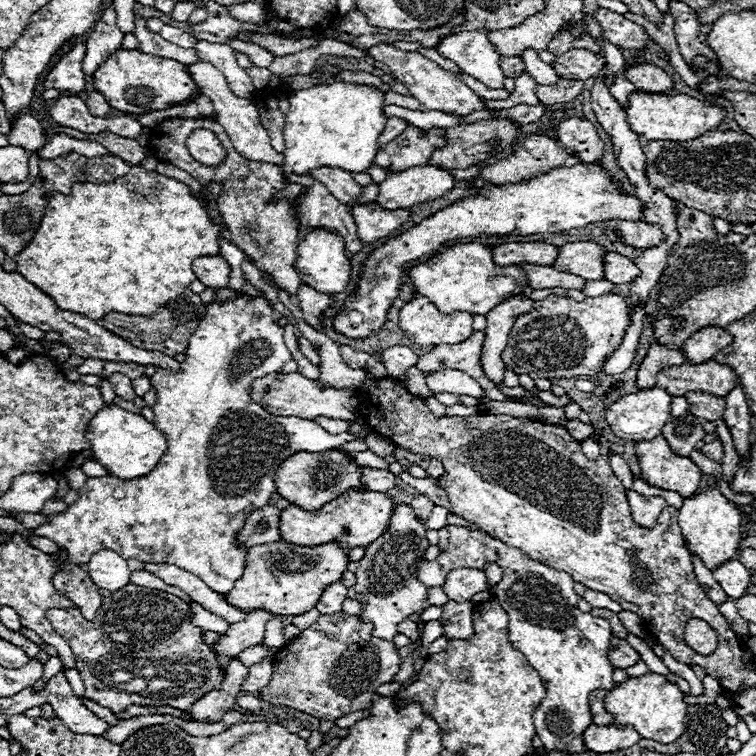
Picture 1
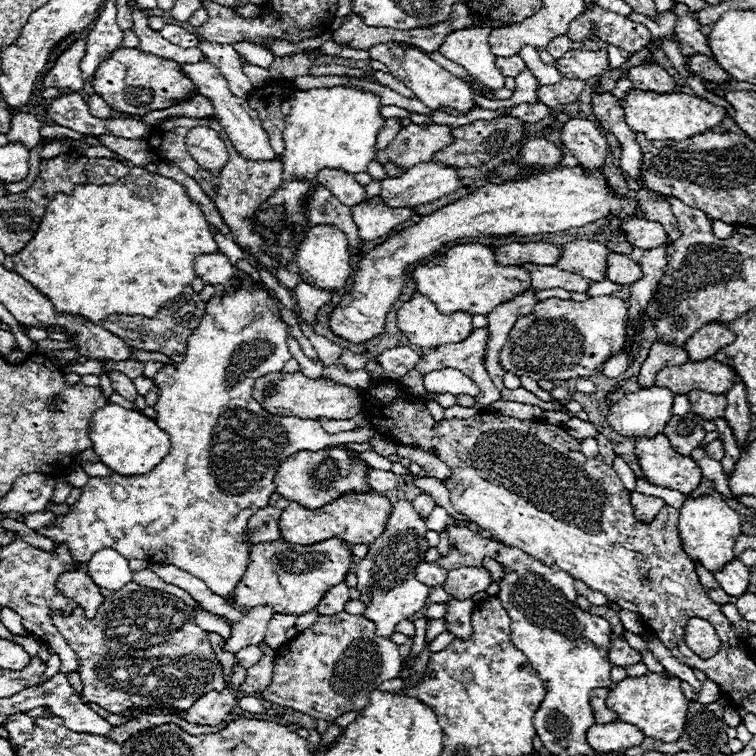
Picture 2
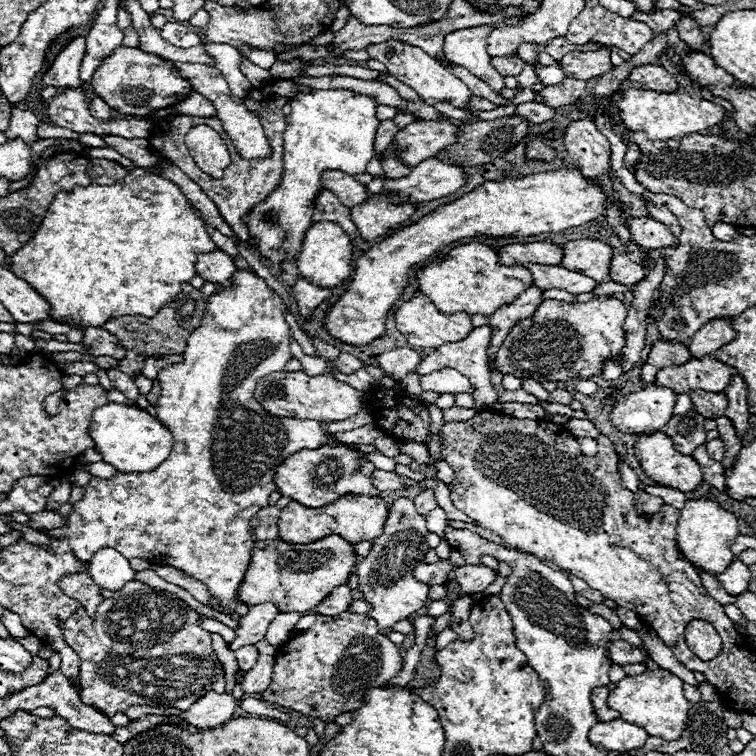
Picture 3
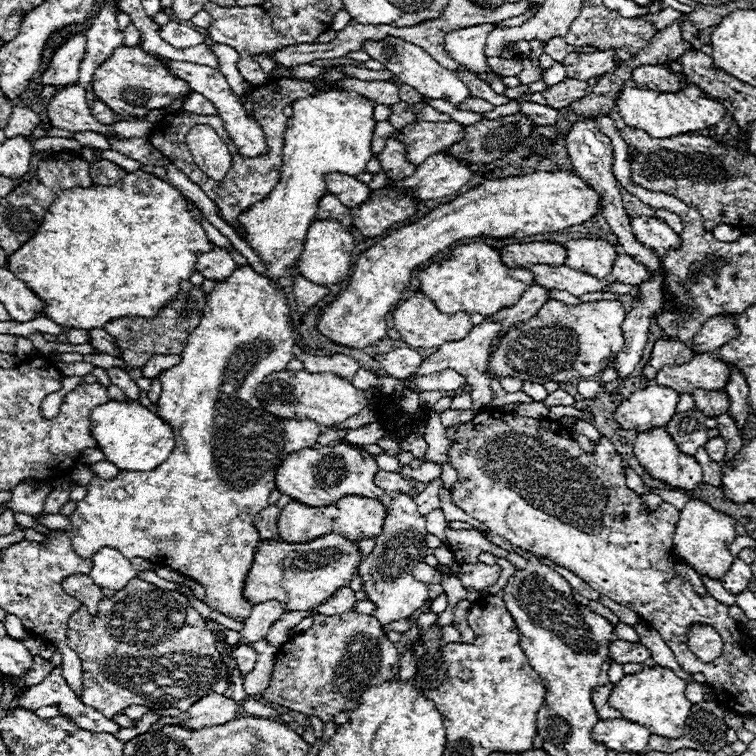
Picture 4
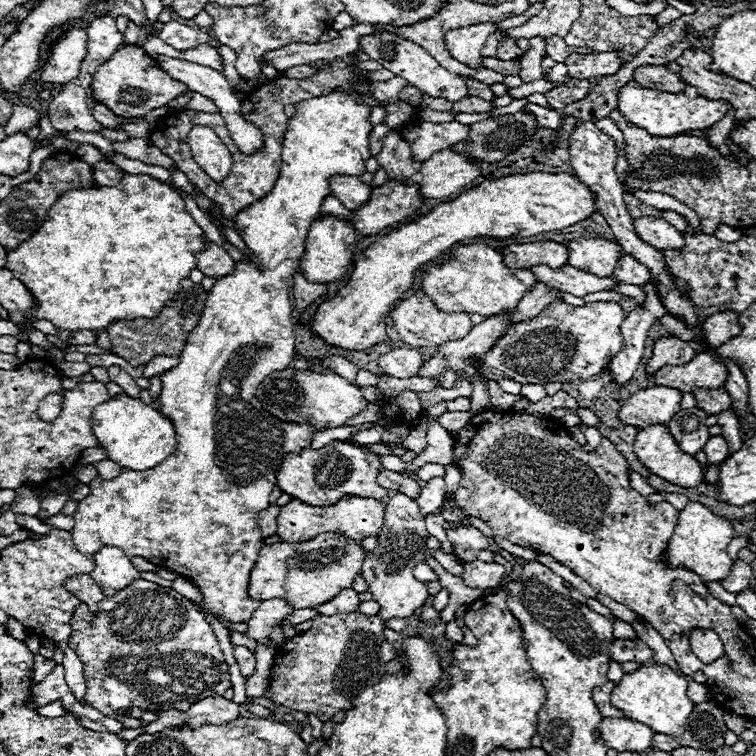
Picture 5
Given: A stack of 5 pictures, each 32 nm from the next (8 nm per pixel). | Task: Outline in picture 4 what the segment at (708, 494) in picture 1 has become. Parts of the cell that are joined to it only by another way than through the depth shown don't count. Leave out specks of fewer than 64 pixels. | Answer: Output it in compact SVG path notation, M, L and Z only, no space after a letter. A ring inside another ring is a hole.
M690 500L680 510L680 520L678 520L674 538L676 538L674 552L678 554L678 558L690 562L690 566L694 566L694 570L698 570L700 574L706 574L710 578L720 578L724 574L724 570L728 570L730 564L734 562L734 558L728 550L728 546L736 538L734 518L720 510L714 510L710 504L706 504L702 500Z

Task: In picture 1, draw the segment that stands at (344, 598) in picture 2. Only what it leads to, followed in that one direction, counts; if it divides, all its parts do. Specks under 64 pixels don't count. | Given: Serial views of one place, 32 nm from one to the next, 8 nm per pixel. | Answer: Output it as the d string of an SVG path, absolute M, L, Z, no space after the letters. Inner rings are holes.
M334 582L324 588L322 598L318 600L316 608L320 614L334 614L342 610L342 602L348 598L348 588L342 582Z

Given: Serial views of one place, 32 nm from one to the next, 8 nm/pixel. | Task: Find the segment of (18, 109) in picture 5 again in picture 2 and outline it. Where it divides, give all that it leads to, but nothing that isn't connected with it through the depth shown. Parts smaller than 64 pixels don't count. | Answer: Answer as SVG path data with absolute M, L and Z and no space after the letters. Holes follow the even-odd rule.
M14 112L10 124L12 124L10 132L6 134L6 138L10 142L20 142L28 150L32 150L32 148L36 148L38 144L44 142L44 138L40 136L40 122L32 114L28 114L28 112Z

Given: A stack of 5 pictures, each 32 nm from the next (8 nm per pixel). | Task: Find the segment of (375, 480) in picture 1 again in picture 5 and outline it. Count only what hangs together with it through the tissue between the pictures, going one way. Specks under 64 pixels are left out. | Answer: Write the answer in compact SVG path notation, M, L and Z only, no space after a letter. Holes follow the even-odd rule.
M382 470L378 474L378 486L394 490L394 492L402 492L410 498L418 498L418 494L420 494L420 486L414 478L400 474L400 472L390 472L390 470Z

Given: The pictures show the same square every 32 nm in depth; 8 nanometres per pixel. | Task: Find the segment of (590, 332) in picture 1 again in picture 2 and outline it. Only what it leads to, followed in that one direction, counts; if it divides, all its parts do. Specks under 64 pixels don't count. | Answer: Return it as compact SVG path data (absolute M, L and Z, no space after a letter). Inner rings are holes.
M596 296L586 302L548 298L534 306L532 314L516 320L500 362L504 372L530 376L532 380L570 380L602 372L612 352L620 352L626 336L628 308L622 298Z

